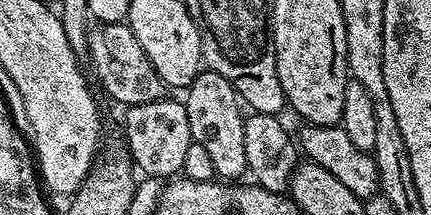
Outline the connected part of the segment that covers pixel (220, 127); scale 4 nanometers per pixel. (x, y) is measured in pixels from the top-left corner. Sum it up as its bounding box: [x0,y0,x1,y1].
[183,71,247,179]

